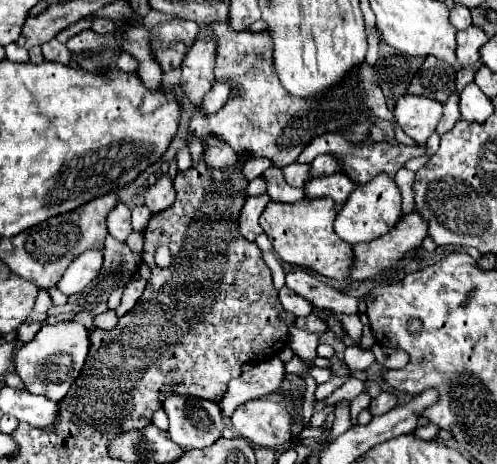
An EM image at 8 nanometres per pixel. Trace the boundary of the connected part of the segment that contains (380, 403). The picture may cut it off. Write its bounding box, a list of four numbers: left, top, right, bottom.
[369,392,397,416]

